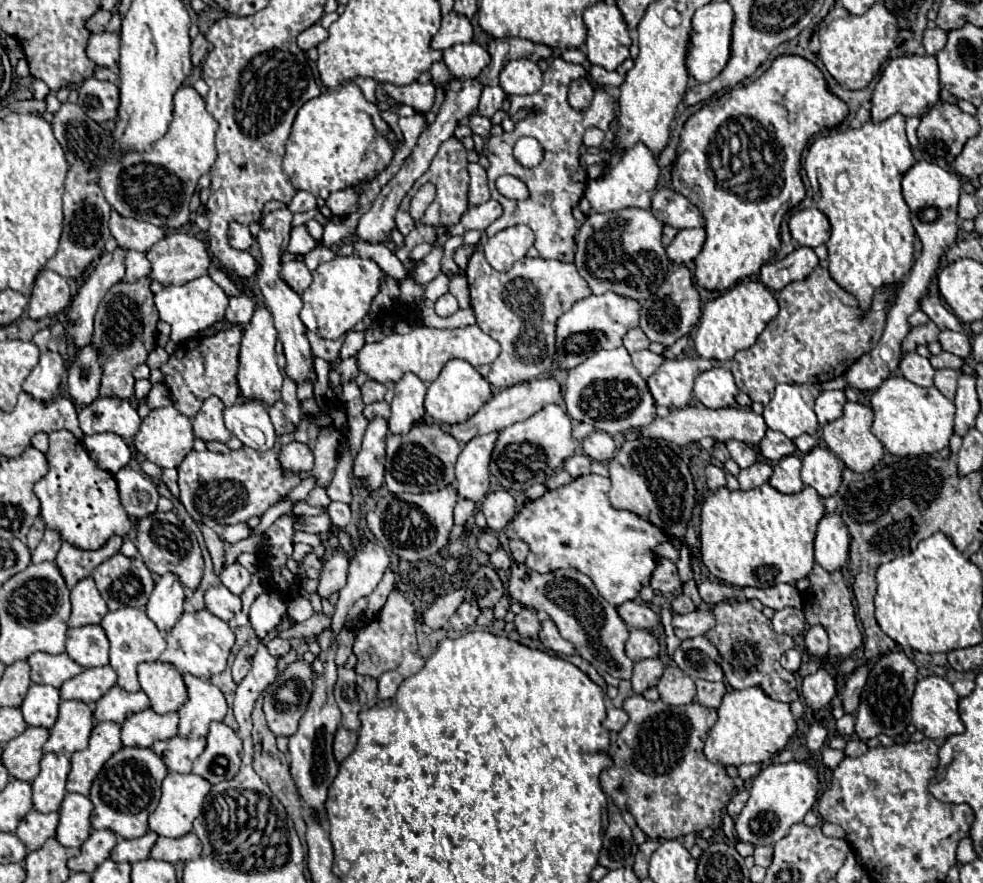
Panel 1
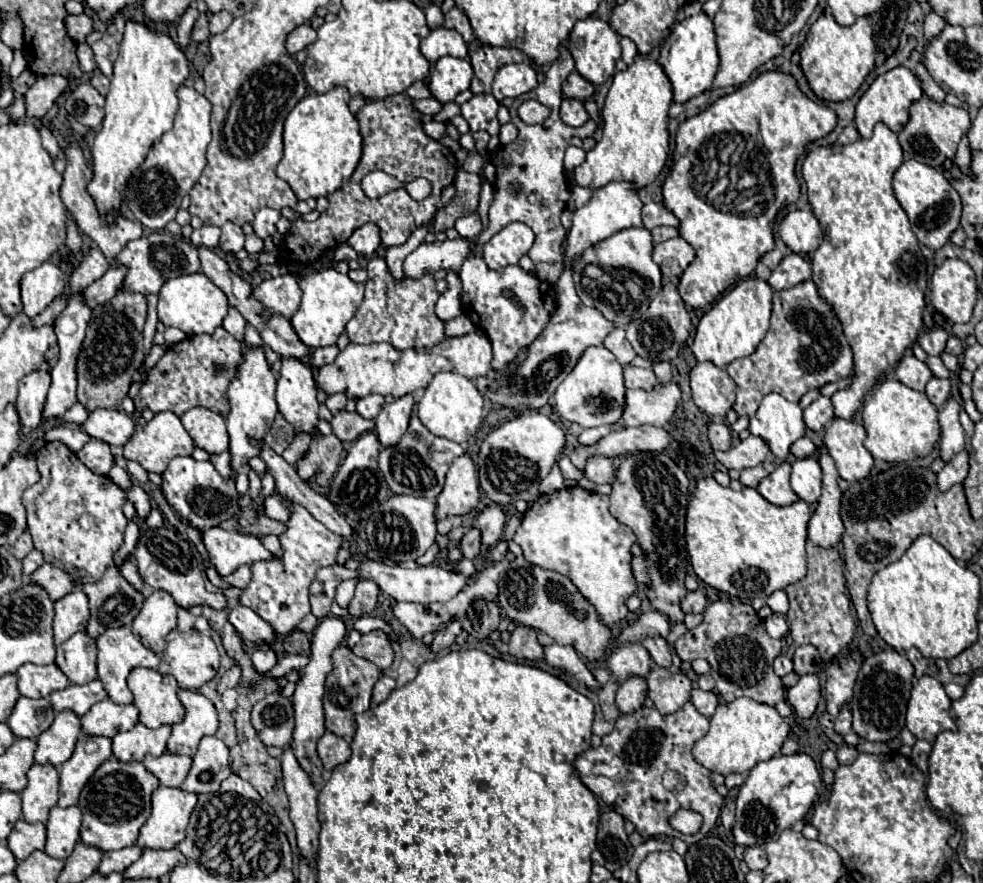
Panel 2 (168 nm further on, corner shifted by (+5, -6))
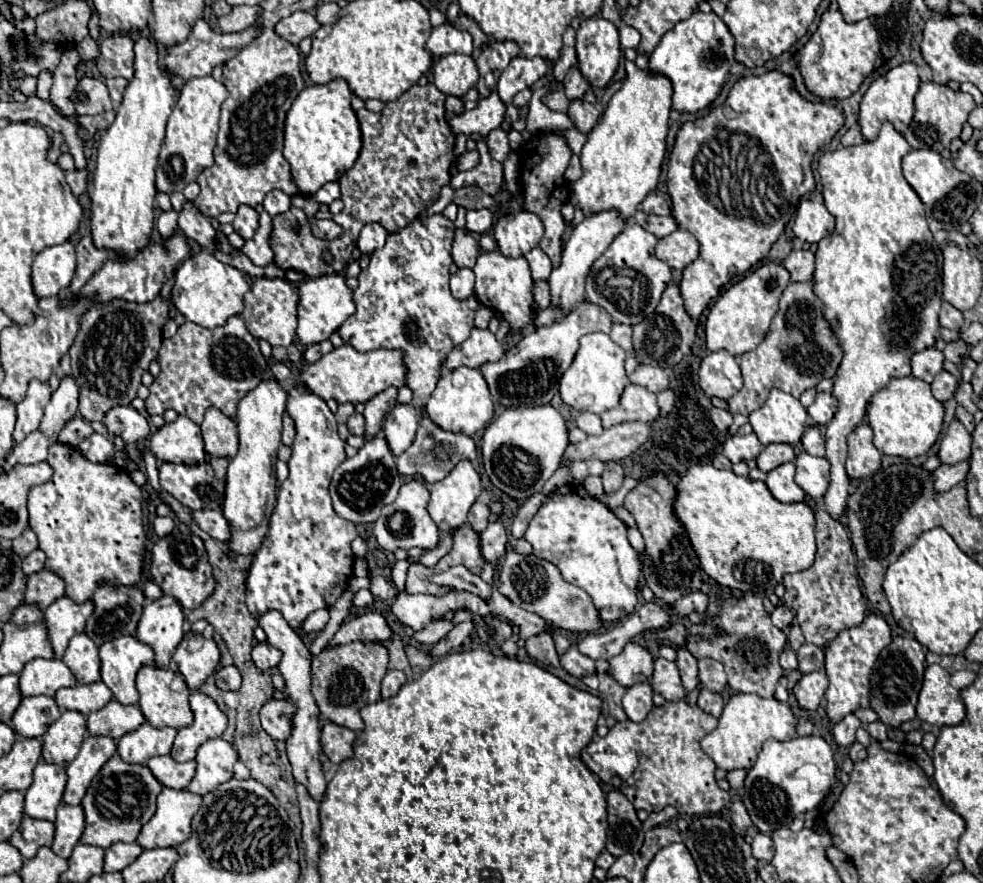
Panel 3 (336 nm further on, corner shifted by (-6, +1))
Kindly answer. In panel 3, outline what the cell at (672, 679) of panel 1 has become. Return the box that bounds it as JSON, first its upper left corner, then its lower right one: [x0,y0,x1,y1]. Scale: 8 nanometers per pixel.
[651,657,687,701]

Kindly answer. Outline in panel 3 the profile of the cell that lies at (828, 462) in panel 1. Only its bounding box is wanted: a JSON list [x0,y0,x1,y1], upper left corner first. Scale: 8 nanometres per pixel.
[795,453,829,499]

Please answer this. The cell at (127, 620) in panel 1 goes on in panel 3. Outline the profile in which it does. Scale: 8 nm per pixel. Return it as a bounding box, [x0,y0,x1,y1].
[99,637,153,705]

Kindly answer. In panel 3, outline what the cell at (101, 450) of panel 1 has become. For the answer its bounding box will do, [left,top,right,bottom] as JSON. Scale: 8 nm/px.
[77,433,113,463]

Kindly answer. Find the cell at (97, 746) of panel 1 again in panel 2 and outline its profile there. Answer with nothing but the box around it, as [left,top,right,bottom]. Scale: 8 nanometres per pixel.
[58,734,112,806]

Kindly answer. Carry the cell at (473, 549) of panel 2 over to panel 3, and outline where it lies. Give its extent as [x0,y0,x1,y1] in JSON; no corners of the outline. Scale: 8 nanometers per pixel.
[469,499,491,533]

